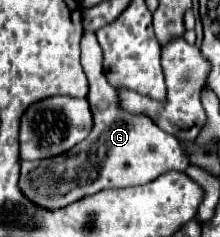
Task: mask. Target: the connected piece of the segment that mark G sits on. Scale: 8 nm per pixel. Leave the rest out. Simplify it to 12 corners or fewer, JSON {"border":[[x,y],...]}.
{"border":[[92,32],[80,46],[94,128],[28,164],[20,188],[62,208],[104,188],[184,172],[190,154],[120,106]]}

